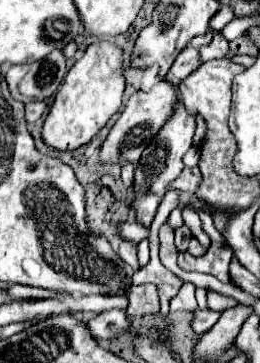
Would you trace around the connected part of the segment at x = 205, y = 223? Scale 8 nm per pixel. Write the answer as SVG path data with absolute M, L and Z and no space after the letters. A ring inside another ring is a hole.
M192 195L190 203L198 205L198 214L201 219L202 229L212 240L212 247L206 251L204 257L194 257L188 251L178 254L178 267L184 271L200 271L200 273L210 273L218 277L222 283L230 283L230 259L232 259L232 249L226 247L224 237L218 233L212 216L206 213L207 203Z

